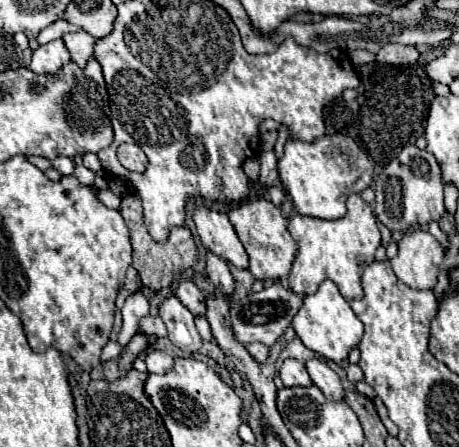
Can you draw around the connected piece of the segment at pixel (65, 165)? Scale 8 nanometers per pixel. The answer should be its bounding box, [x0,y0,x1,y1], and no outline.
[52,156,74,176]

